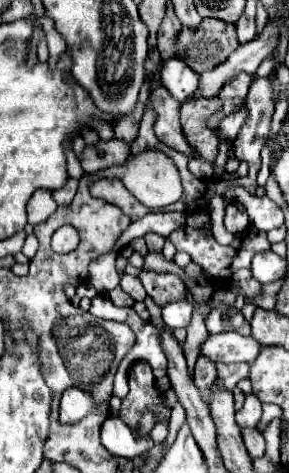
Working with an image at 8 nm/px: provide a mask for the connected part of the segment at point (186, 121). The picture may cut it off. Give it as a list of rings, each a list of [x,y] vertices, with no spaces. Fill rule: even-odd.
[[[200,98],[200,100],[192,100],[192,102],[184,102],[182,114],[180,114],[188,142],[194,146],[198,156],[202,156],[204,160],[210,160],[210,162],[216,160],[216,154],[220,148],[220,138],[212,128],[208,128],[208,118],[210,118],[210,114],[218,112],[220,108],[222,108],[220,98],[210,98],[210,100]]]

